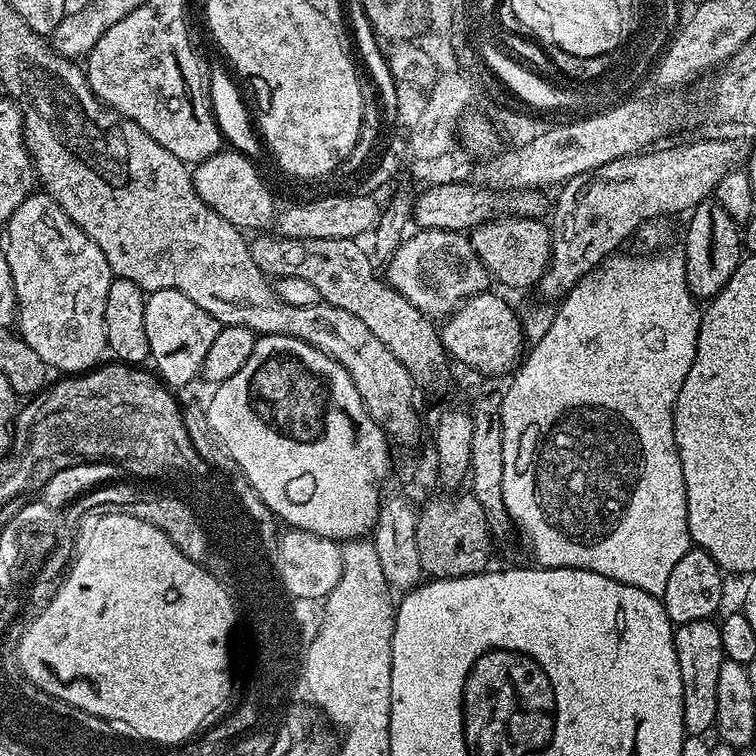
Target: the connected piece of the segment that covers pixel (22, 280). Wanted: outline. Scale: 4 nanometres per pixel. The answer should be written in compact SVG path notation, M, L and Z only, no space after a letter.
M43 190L33 191L26 202L10 214L3 232L2 251L6 254L16 291L18 335L49 369L56 371L57 368L60 374L83 374L97 367L105 359L108 347L106 294L110 294L114 279L106 254L94 246L92 239L68 217L59 202Z

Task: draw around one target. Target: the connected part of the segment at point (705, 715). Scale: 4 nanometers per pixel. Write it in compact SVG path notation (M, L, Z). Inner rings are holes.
M715 619L686 622L673 631L678 654L678 670L682 670L682 722L690 736L704 736L716 726L718 714L718 670L725 662L720 625Z

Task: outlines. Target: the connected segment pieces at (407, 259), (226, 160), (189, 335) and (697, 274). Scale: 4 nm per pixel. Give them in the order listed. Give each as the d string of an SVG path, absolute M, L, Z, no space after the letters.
M433 228L413 231L389 258L386 269L387 283L418 306L425 316L433 318L451 316L465 300L490 288L486 266L482 266L478 254L472 249L471 239L463 232L443 232Z
M221 150L215 152L210 158L206 158L201 164L195 165L192 172L192 181L198 190L198 194L202 198L202 202L206 202L206 206L210 206L218 214L222 214L222 218L226 218L226 222L230 222L234 227L241 230L249 230L248 228L260 228L256 230L264 230L268 223L275 221L278 216L278 207L272 201L272 192L264 185L264 180L260 177L260 172L255 168L256 164L242 153L233 150Z
M178 290L149 292L144 305L146 342L150 342L151 363L156 363L155 371L159 379L177 390L201 375L206 354L209 353L214 338L218 338L222 325L213 316L206 314L202 306L190 302L190 298L186 298L186 294Z
M715 198L703 200L687 217L682 255L692 295L707 302L724 289L742 259L742 228Z

